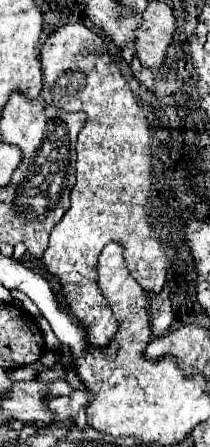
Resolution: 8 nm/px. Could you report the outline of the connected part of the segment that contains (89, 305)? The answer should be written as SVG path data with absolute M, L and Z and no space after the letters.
M67 23L49 35L45 45L41 47L41 65L43 65L43 81L47 83L41 91L41 97L65 111L85 111L87 123L77 139L77 161L75 175L77 183L71 189L71 207L61 217L61 221L53 227L49 237L49 247L43 255L43 263L47 271L59 277L63 285L63 295L69 303L69 311L85 325L87 341L99 347L107 345L107 341L119 329L119 323L109 307L109 301L97 287L97 263L99 253L109 241L121 241L125 245L125 261L133 277L143 285L143 289L159 293L167 281L169 257L163 251L159 237L155 235L155 227L149 221L147 205L151 201L151 159L153 159L153 127L149 125L143 107L135 101L125 77L115 65L113 57L107 51L107 37L89 29L85 23Z

